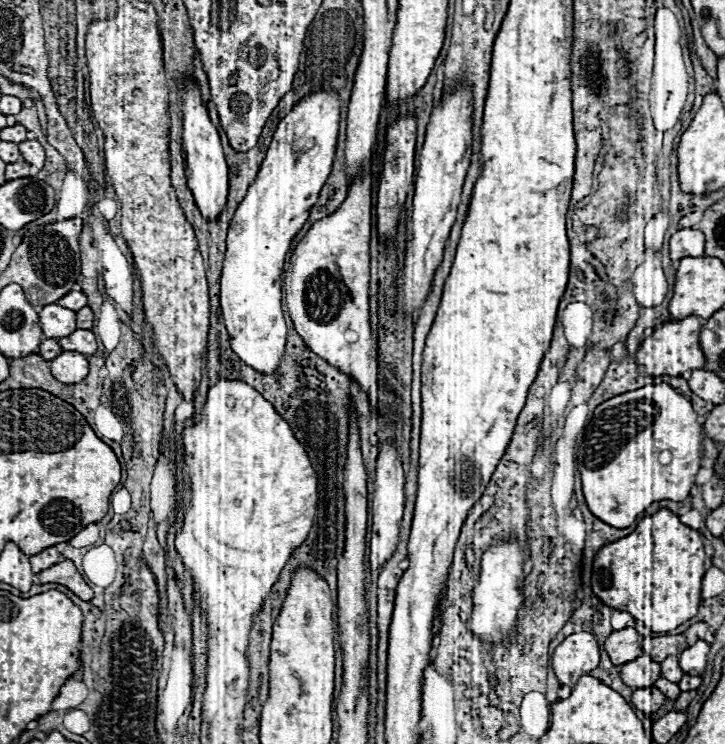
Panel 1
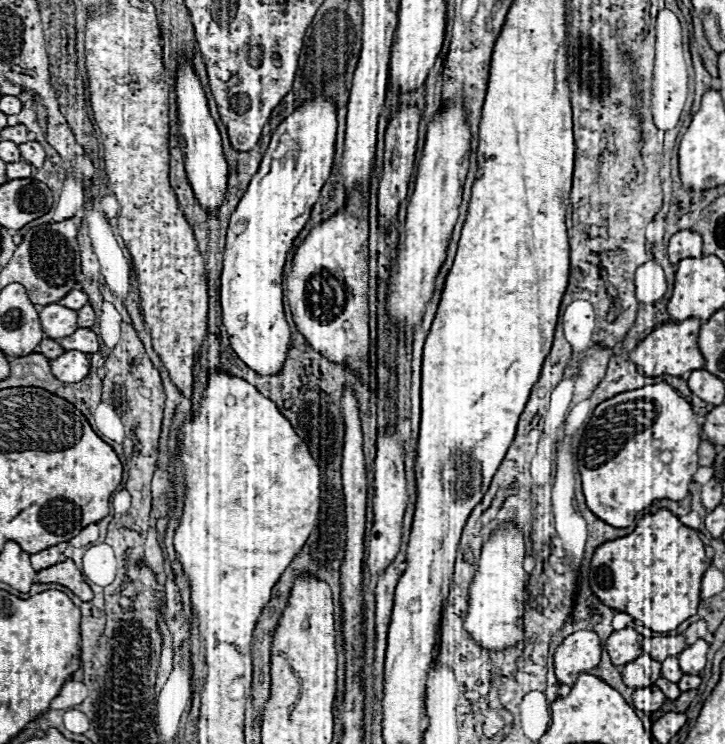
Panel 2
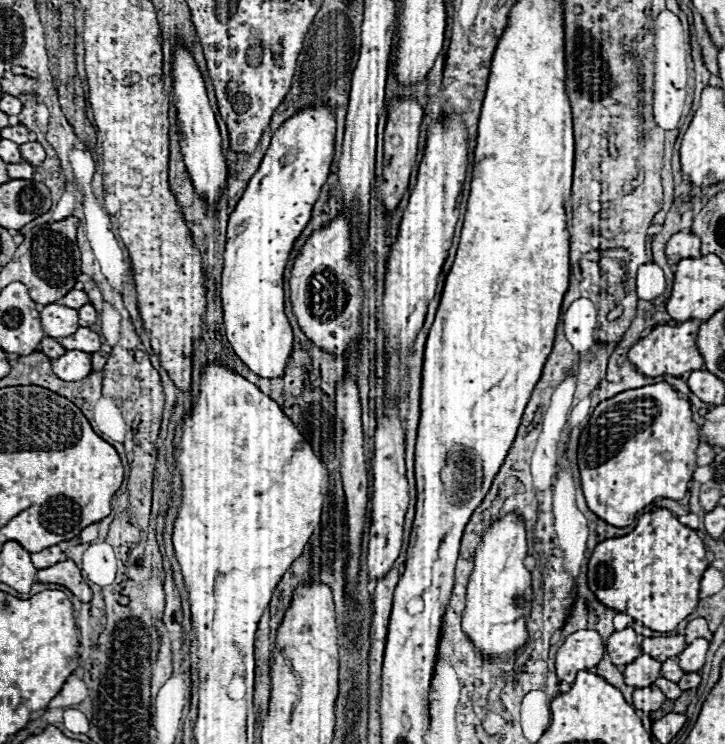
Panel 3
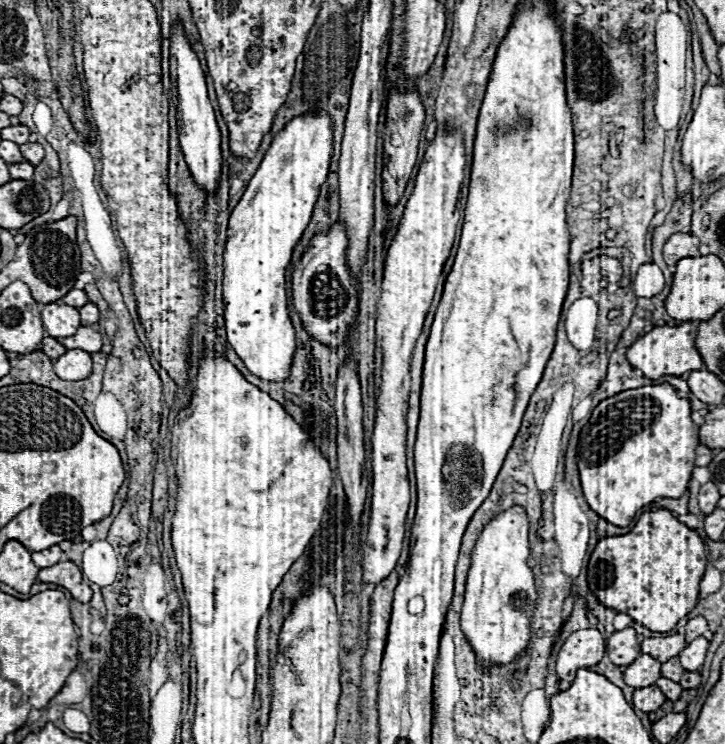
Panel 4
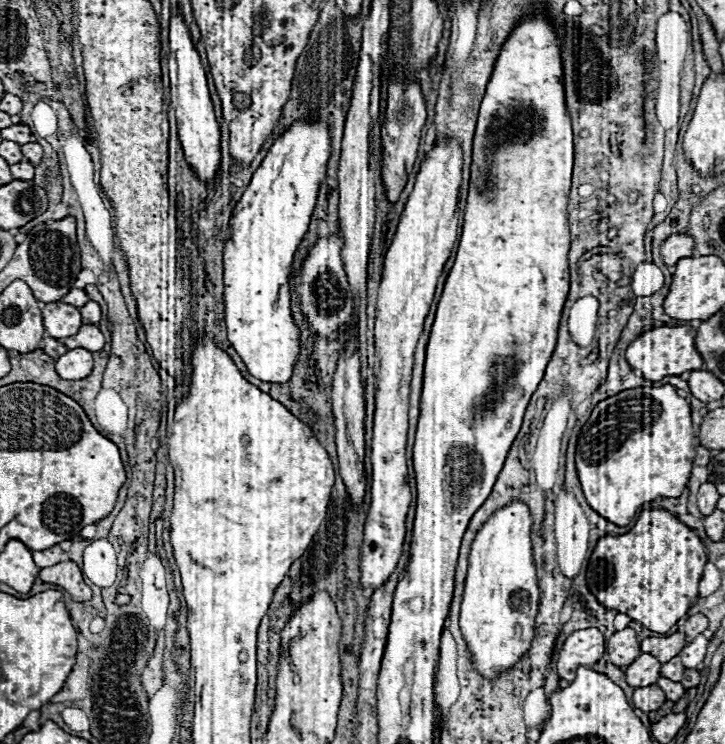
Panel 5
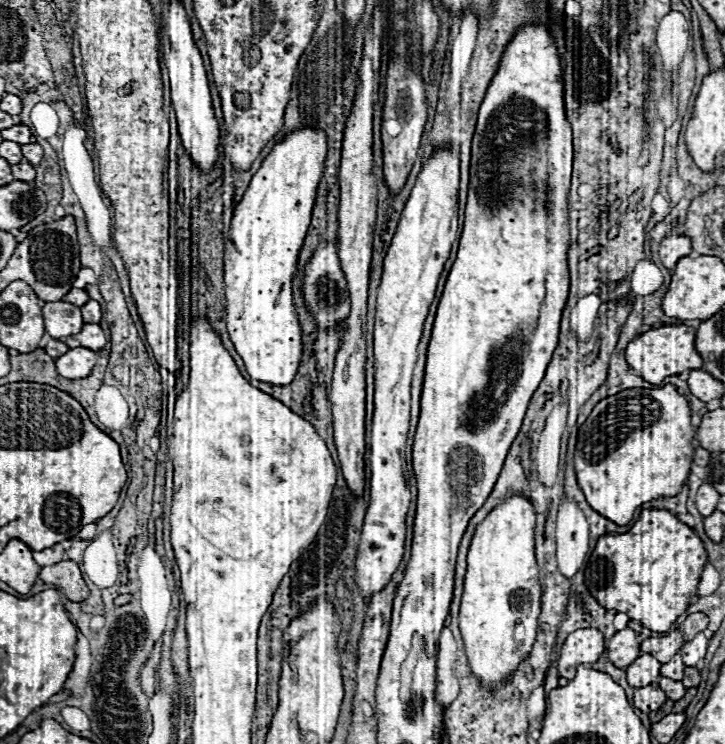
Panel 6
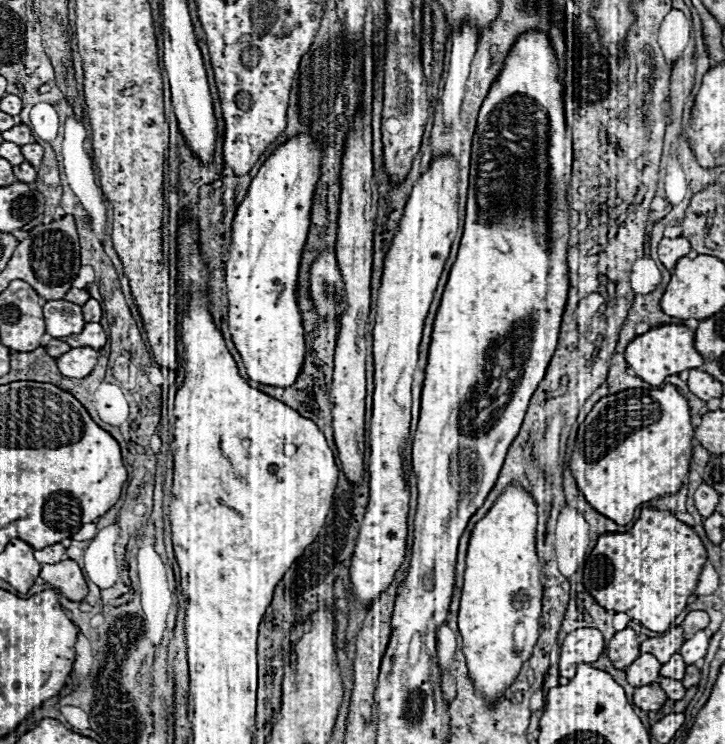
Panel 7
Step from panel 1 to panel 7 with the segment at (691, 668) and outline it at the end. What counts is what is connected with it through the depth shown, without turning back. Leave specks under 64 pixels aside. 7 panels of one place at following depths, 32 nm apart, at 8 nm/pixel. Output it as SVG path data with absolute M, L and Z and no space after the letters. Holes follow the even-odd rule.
M700 630L690 640L686 640L682 644L680 654L682 654L686 664L694 664L694 662L698 662L700 658L706 656L706 648L708 648L708 636L704 634L704 630Z

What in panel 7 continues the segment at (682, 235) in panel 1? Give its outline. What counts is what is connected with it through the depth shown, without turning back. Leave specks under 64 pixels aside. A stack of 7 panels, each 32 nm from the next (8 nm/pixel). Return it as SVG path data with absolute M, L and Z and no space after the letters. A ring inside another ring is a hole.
M678 236L678 238L664 238L660 242L660 246L658 246L658 254L660 254L662 264L668 270L672 270L680 258L690 254L690 242L684 240L682 236Z

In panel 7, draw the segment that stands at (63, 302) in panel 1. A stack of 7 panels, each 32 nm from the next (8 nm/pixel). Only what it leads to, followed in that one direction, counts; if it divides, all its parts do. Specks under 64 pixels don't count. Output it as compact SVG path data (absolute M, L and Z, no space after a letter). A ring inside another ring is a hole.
M70 288L68 292L66 292L66 296L64 296L68 302L74 302L74 304L84 304L84 300L88 300L90 298L90 294L88 294L88 290L78 290L78 288Z

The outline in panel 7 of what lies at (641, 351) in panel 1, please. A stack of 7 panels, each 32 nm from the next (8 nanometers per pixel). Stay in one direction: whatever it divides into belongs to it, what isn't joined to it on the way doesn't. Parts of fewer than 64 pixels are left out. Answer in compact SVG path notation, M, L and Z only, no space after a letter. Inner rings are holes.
M666 324L652 328L644 332L642 336L636 336L628 348L626 348L626 362L628 366L636 372L638 378L652 386L660 386L666 376L680 374L684 370L700 368L702 366L702 356L694 348L694 330L688 326L678 326L678 324Z

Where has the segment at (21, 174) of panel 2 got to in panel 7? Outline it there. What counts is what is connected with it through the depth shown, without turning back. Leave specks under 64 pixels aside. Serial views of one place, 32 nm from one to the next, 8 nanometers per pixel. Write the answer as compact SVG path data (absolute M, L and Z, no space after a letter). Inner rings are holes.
M22 162L20 166L14 166L14 174L16 174L16 178L20 180L20 182L24 182L24 184L32 184L32 182L36 182L36 168L32 168L28 162Z

